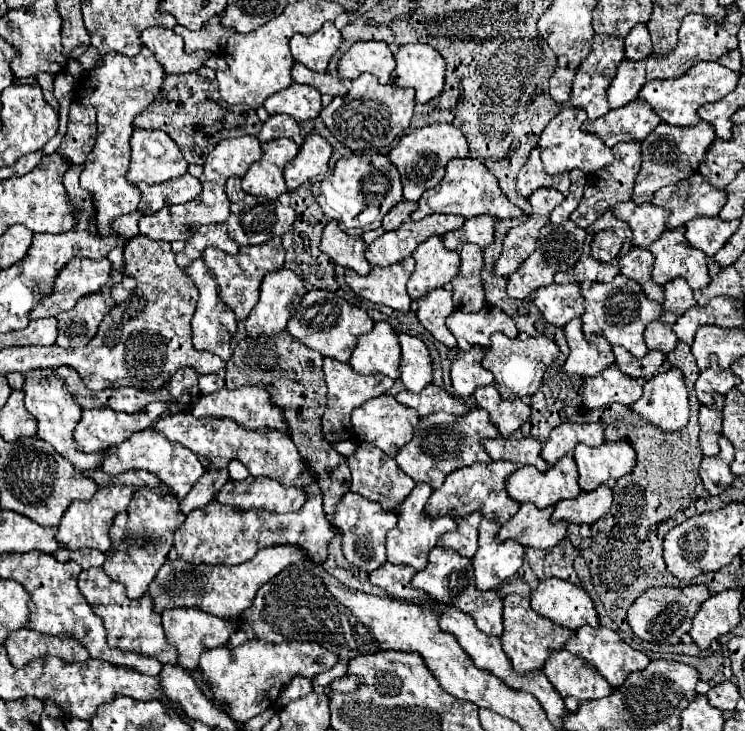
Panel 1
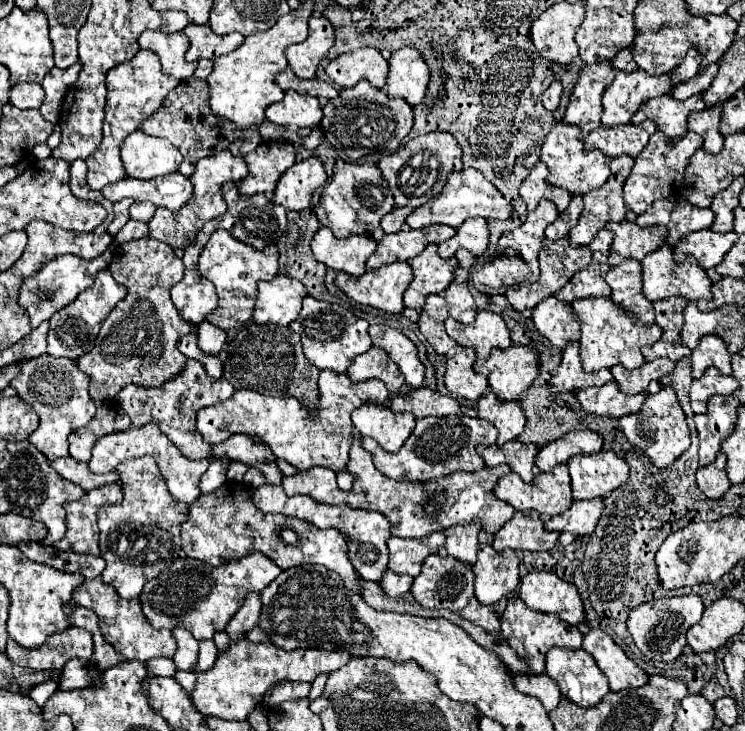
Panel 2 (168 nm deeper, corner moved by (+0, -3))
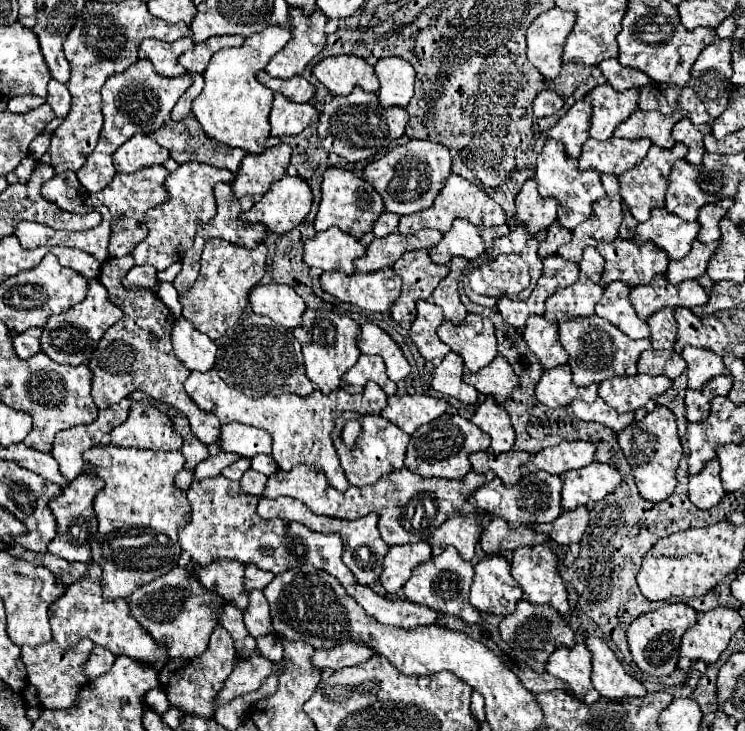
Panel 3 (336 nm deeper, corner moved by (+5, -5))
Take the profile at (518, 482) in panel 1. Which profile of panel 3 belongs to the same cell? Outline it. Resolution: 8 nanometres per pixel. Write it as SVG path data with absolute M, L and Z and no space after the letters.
M535 471L525 475L517 485L505 487L501 479L493 479L485 483L481 489L477 489L471 497L469 503L475 507L489 511L491 515L503 517L511 529L517 529L521 525L533 525L533 523L549 523L555 521L561 515L561 477L551 475L545 471Z

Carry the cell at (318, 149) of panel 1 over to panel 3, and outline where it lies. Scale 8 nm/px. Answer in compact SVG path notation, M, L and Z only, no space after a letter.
M285 175L241 215L243 221L265 223L271 233L285 233L297 227L309 213L313 193L301 175Z

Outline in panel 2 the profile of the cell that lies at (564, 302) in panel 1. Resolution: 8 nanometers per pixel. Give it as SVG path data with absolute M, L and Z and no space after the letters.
M548 297L536 305L532 321L538 333L560 351L564 351L570 341L578 341L578 321L574 321L568 303L562 303L556 297Z

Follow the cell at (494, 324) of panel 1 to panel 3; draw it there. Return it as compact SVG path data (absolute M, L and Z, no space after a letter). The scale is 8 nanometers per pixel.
M469 313L461 325L443 321L437 329L437 335L443 343L447 343L455 353L463 357L465 367L473 373L489 365L497 355L495 325L485 315Z

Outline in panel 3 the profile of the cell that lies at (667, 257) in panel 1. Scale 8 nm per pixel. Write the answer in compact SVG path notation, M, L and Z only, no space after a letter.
M657 275L657 279L645 287L633 287L629 293L629 301L643 321L667 305L689 309L695 305L705 305L707 297L707 291L697 281L691 279L679 285L671 285L663 275Z

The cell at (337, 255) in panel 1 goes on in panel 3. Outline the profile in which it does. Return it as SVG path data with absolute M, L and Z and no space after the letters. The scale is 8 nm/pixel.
M337 227L317 233L313 239L305 241L303 261L309 267L319 267L323 271L341 271L345 275L355 273L353 261L365 255L365 247L359 239L341 233Z

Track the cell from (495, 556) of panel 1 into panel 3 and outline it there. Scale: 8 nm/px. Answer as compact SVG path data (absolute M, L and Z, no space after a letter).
M485 557L475 567L471 585L471 605L481 613L509 615L523 591L511 577L511 565L505 557Z

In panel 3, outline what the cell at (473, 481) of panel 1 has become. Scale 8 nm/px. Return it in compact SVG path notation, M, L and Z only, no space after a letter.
M299 465L291 471L277 471L275 475L271 475L263 495L267 499L277 499L281 495L287 495L287 497L303 501L317 515L331 515L337 519L357 519L367 513L377 513L383 541L387 545L405 545L405 543L415 543L415 541L427 541L429 535L441 523L445 523L445 519L449 519L449 515L475 513L479 517L481 527L485 529L491 523L493 515L485 511L477 511L477 509L465 509L465 505L469 503L467 497L479 487L483 487L493 477L495 477L493 471L487 471L487 473L471 471L463 479L457 479L457 481L439 479L439 477L423 479L403 467L389 475L383 475L375 485L367 485L361 489L349 487L345 493L341 493L333 489L331 485L327 485L323 471L307 467L307 465Z

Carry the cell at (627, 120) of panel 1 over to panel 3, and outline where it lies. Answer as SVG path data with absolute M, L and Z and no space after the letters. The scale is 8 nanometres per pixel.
M611 137L607 141L587 139L585 147L579 157L579 167L583 169L597 169L599 173L621 175L627 169L639 165L647 155L651 143L649 139L617 139Z

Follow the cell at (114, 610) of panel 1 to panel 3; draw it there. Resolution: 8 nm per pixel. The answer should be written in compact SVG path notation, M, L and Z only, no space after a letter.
M91 563L89 573L79 579L77 583L69 585L65 595L49 607L49 623L53 629L53 639L63 647L75 647L83 637L89 637L95 645L107 647L113 655L127 655L131 659L143 661L153 665L157 671L165 667L169 661L169 653L165 645L157 643L131 615L129 615L129 603L125 599L119 601L105 601L101 597L101 567L97 563Z

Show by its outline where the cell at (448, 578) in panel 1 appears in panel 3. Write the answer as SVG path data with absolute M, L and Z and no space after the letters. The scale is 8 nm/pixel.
M445 547L445 551L441 555L431 557L429 561L419 563L413 569L413 575L403 585L403 593L405 593L405 599L409 599L411 603L433 607L441 613L451 613L451 615L463 619L465 623L479 623L481 613L469 603L471 579L473 579L473 565L469 561L461 559L453 547Z

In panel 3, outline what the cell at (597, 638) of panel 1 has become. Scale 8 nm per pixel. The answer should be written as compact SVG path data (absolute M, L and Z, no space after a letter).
M587 637L585 645L593 655L593 685L607 699L643 697L647 689L643 683L627 675L615 653L601 637Z

